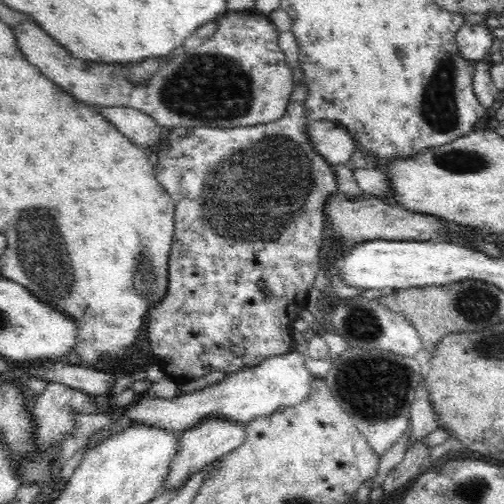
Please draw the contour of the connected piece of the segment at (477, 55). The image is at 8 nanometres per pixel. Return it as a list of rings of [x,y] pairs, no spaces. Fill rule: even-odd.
[[[462,24],[456,34],[458,52],[462,54],[462,59],[476,66],[487,60],[495,40],[490,31],[491,28],[487,25]]]

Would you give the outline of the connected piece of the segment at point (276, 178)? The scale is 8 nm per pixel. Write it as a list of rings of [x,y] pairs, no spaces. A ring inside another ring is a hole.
[[[296,84],[286,113],[281,120],[274,123],[238,128],[174,128],[170,130],[167,143],[164,141],[157,151],[158,160],[154,165],[154,176],[176,203],[175,231],[170,251],[168,290],[159,303],[148,309],[146,330],[151,344],[151,353],[156,356],[160,369],[179,382],[208,376],[214,370],[223,370],[229,375],[240,371],[240,368],[244,366],[257,365],[269,356],[283,355],[293,350],[293,323],[296,318],[299,318],[298,314],[306,309],[310,288],[321,282],[320,244],[324,238],[327,238],[324,232],[326,228],[326,211],[324,210],[326,210],[328,198],[339,192],[331,164],[312,147],[306,131],[306,126],[310,124],[304,107],[308,92],[306,84]],[[264,289],[270,291],[268,298],[263,297]],[[236,345],[244,347],[246,354],[235,357],[230,348]]]

